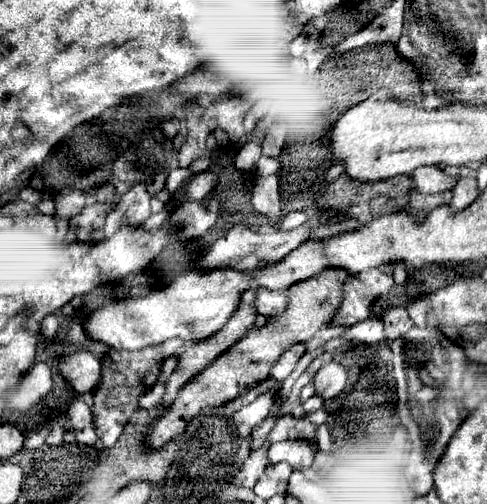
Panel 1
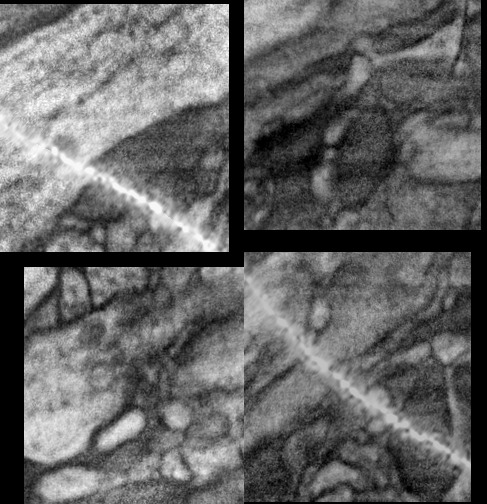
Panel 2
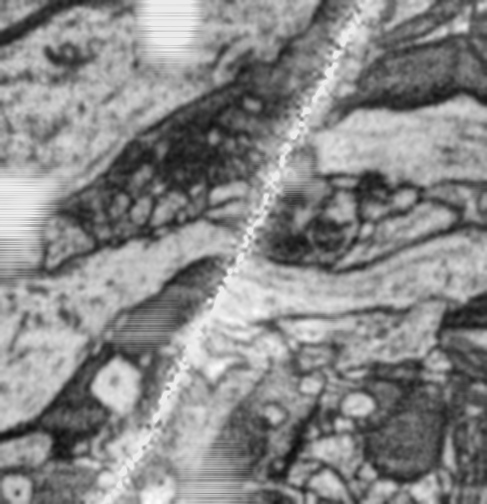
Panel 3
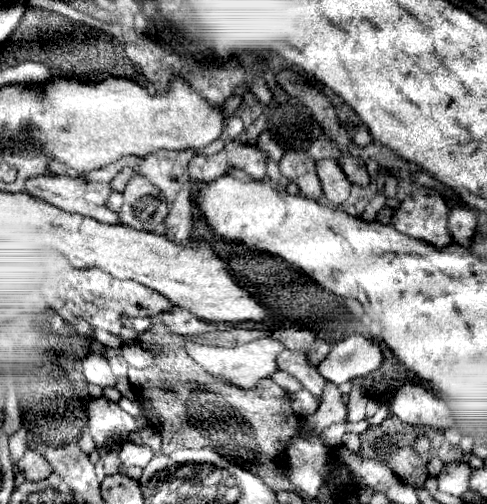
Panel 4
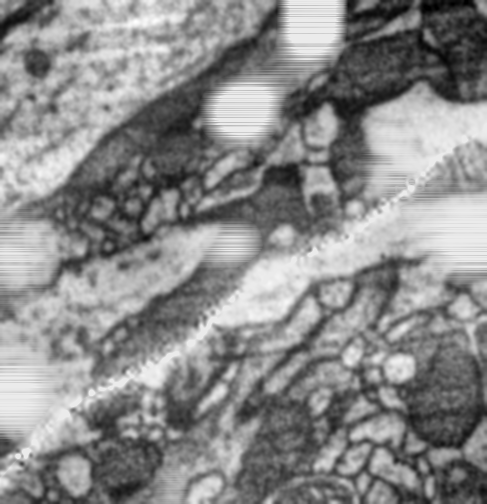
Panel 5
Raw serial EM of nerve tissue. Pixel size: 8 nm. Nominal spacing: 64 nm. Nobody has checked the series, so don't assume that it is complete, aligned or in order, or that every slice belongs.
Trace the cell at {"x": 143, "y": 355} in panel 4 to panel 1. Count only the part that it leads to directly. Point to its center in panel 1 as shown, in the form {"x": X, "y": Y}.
{"x": 285, "y": 366}

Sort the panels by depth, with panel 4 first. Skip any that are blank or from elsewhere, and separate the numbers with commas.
4, 3, 5, 1, 2

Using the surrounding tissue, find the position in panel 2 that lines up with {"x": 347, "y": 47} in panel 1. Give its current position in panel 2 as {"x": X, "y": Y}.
{"x": 406, "y": 55}

